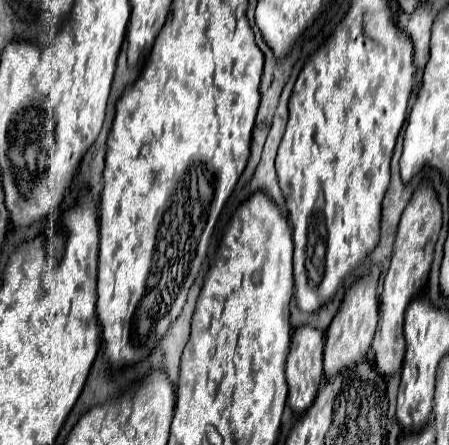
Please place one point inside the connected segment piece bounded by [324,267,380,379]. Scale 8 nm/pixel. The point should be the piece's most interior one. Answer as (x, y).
(348, 339)

